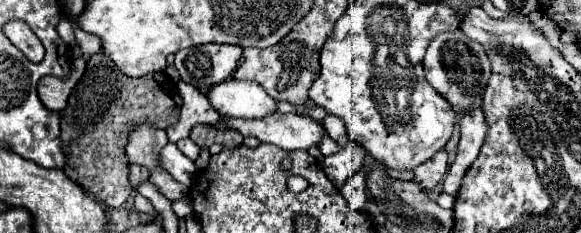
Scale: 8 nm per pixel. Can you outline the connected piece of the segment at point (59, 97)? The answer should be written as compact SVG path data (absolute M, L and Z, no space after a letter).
M80 57L72 63L72 71L68 77L64 77L64 79L42 77L38 83L38 97L44 103L44 107L50 111L62 111L66 107L68 95L72 93L74 85L84 75L84 69L86 69L86 61Z

